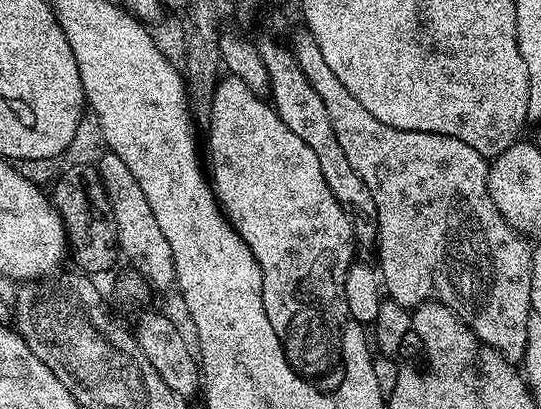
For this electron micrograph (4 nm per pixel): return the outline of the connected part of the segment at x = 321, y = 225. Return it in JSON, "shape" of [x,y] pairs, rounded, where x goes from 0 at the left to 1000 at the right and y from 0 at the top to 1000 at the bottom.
{"shape":[[[418,186],[396,213],[396,252],[392,254],[384,325],[388,325],[384,416],[392,428],[396,469],[403,479],[418,535],[425,540],[425,550],[451,587],[451,597],[458,597],[466,626],[484,650],[484,731],[503,802],[521,836],[523,851],[529,853],[529,878],[538,895],[560,924],[588,929],[580,924],[606,912],[610,895],[619,892],[617,897],[623,897],[627,892],[632,863],[632,802],[643,785],[640,736],[636,733],[636,675],[643,675],[643,655],[658,636],[658,621],[654,621],[658,594],[651,548],[640,521],[628,509],[621,479],[614,479],[614,460],[606,460],[606,440],[599,440],[599,421],[591,421],[591,399],[584,394],[584,379],[577,374],[577,362],[569,362],[569,352],[562,352],[562,342],[555,342],[555,333],[547,333],[547,323],[540,323],[540,313],[532,313],[532,303],[525,303],[525,293],[518,293],[518,284],[508,274],[505,257],[486,232],[466,225],[466,215],[458,215],[458,205],[451,205],[436,188]]]}

